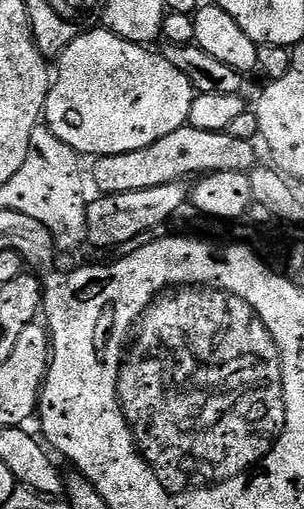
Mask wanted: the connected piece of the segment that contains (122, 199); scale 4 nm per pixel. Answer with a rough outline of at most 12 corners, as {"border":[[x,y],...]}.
{"border":[[184,181],[102,193],[87,242],[109,250],[171,221],[191,198]]}

